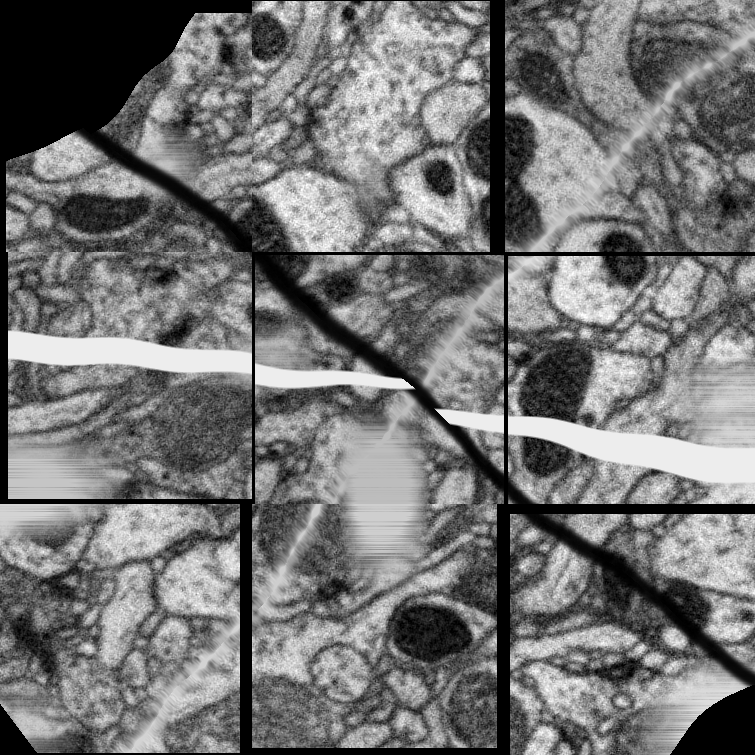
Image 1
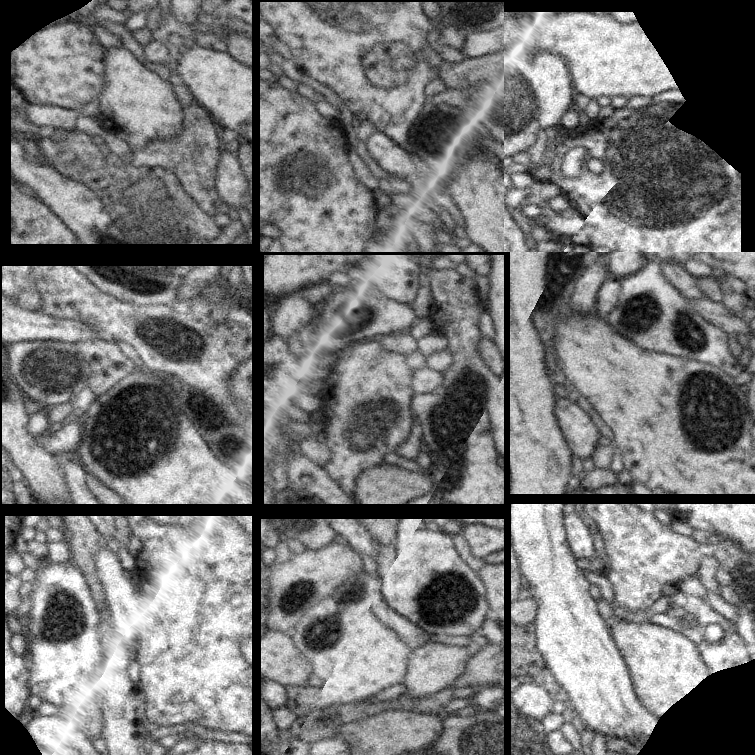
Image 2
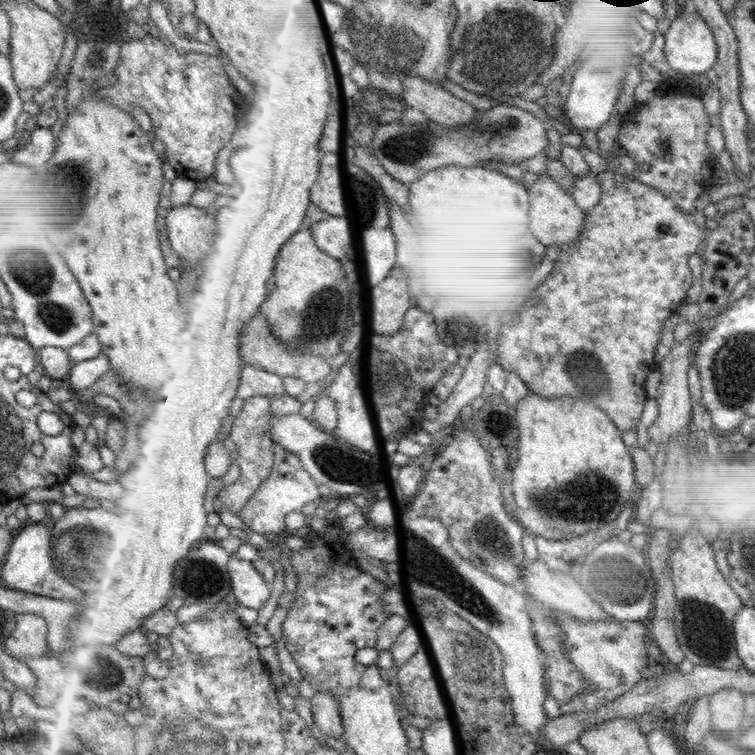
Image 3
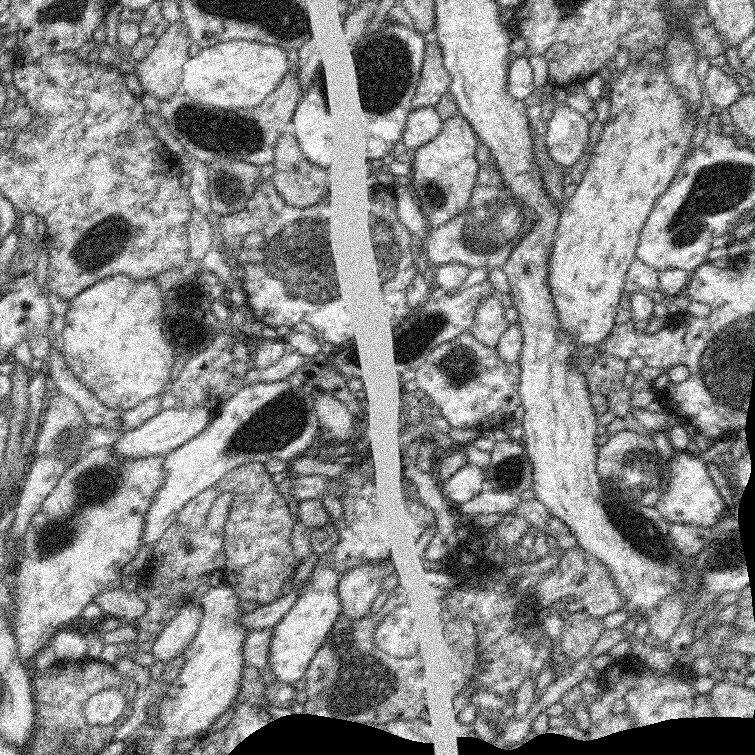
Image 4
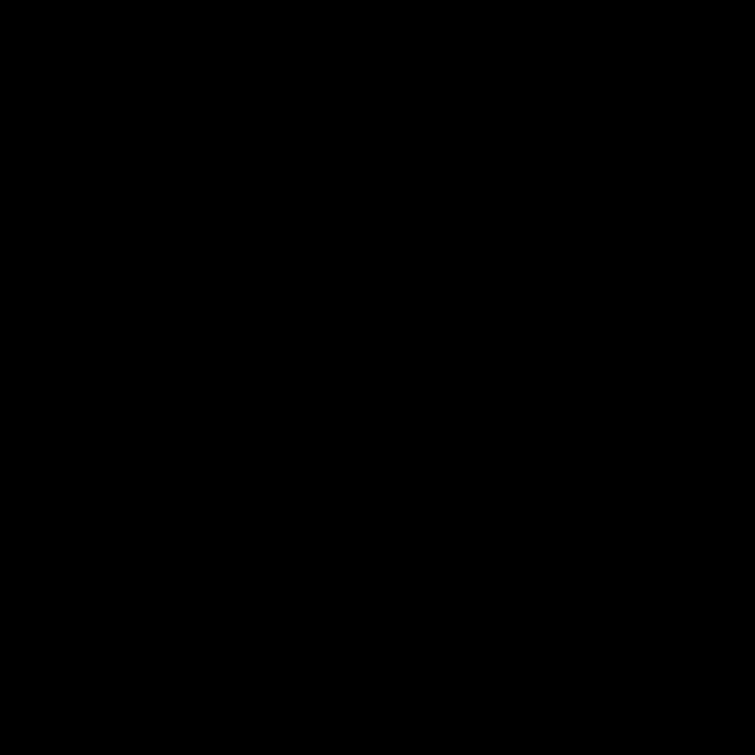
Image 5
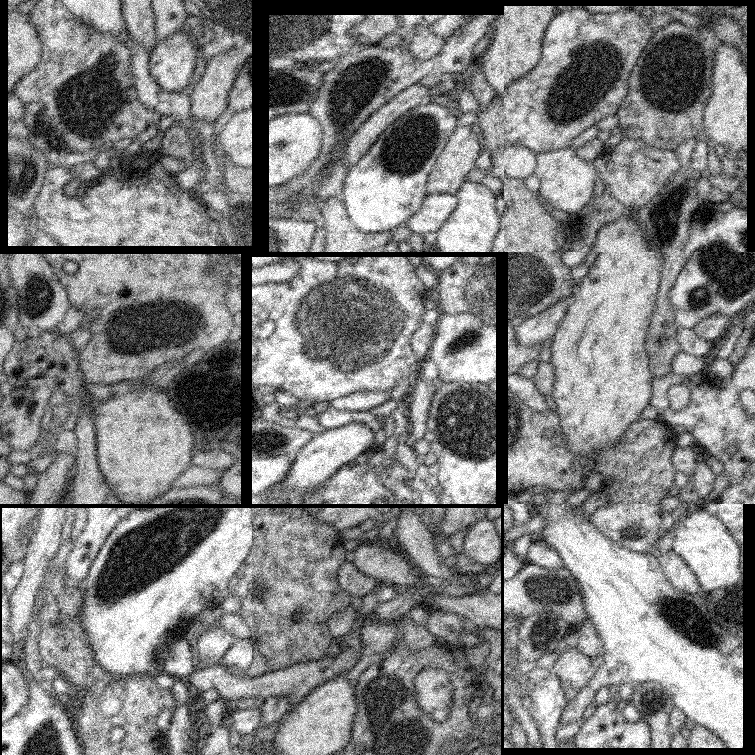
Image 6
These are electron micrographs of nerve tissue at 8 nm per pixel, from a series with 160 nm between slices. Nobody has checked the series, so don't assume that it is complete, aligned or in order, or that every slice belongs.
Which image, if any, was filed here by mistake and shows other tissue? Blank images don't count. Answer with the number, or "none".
none

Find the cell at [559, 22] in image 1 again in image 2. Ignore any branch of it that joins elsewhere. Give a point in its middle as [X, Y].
[325, 754]

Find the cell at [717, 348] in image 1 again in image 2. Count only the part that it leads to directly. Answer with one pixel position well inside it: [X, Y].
[579, 540]

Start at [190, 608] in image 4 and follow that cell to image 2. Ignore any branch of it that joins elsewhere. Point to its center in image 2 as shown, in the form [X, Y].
[61, 119]

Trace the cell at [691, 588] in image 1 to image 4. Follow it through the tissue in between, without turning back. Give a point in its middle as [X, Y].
[712, 187]

